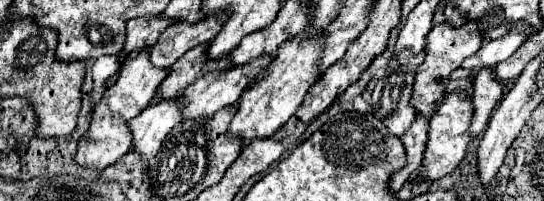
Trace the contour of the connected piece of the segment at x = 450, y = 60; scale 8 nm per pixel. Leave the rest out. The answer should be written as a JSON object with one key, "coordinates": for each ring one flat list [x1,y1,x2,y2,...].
{"coordinates":[[449,22,445,24,437,24,433,26,433,30,427,36,427,56,425,62,421,64,421,68,417,70,415,76,415,86,413,86,413,96,411,96,411,104,415,106,415,110,423,116,433,116,437,104,441,102,441,98,445,98,445,88,449,82,449,74,453,70,457,70,465,58,469,58,471,54,475,54,483,44,481,32,477,30,477,22,467,22,465,26,451,26]]}

